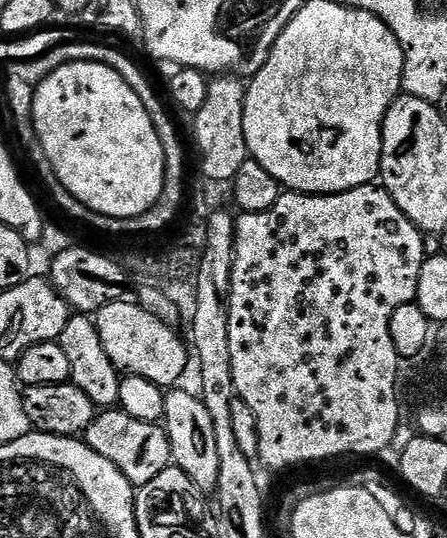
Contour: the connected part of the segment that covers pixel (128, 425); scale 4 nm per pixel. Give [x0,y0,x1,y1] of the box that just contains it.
[83,410,173,486]

